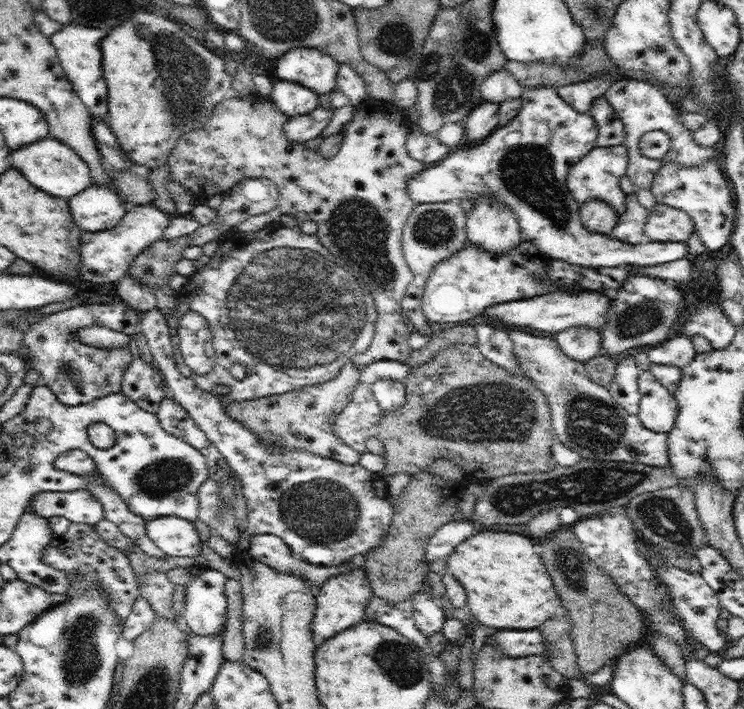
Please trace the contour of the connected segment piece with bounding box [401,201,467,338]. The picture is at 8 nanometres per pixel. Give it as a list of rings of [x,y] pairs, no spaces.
[[[458,201],[420,203],[413,208],[404,225],[401,238],[402,251],[412,271],[413,281],[409,284],[402,299],[403,315],[406,320],[411,320],[414,324],[416,328],[414,332],[422,336],[431,338],[433,335],[430,328],[434,322],[427,320],[421,305],[421,296],[428,277],[436,264],[462,251],[462,247],[466,245],[466,219],[467,213],[460,207]]]

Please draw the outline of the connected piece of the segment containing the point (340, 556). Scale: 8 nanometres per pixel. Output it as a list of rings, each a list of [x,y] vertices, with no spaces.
[[[157,308],[141,314],[138,330],[146,337],[153,354],[152,365],[164,378],[167,396],[187,410],[242,482],[248,527],[241,531],[238,551],[247,552],[252,537],[273,534],[290,547],[295,559],[334,566],[356,554],[366,556],[369,550],[381,545],[393,517],[393,504],[382,472],[370,472],[360,463],[342,464],[333,458],[322,458],[309,450],[274,453],[261,438],[227,415],[216,394],[202,391],[178,370],[167,318]]]

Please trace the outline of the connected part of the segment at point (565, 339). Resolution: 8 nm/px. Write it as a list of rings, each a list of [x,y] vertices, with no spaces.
[[[572,326],[554,334],[558,346],[572,360],[587,363],[602,350],[601,333],[594,328]]]

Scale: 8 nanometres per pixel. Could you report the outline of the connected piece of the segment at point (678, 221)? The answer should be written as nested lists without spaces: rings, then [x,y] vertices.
[[[657,203],[649,211],[644,234],[652,241],[687,243],[694,230],[694,223],[687,212],[666,204]]]

